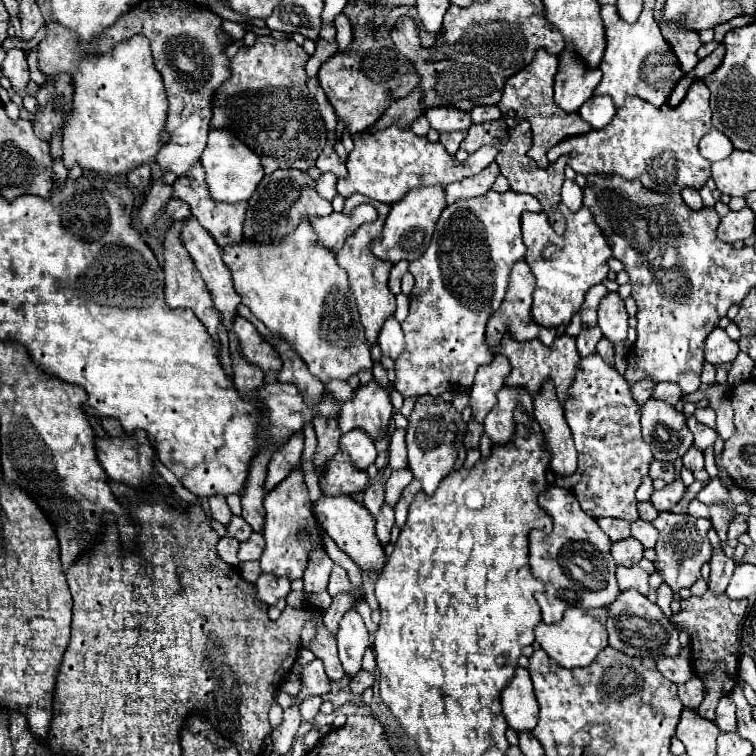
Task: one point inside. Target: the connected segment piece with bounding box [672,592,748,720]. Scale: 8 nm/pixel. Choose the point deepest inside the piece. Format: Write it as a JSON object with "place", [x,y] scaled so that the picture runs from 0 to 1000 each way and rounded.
{"place":[942,821]}

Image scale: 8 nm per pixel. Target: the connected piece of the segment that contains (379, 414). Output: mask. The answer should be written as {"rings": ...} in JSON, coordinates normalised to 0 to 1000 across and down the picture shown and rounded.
{"rings":[[[497,503],[484,511],[476,511],[468,519],[468,529],[452,537],[455,545],[447,550],[447,566],[452,574],[476,566],[492,582],[508,577],[513,571],[513,561],[521,548],[521,537],[516,532],[513,516],[503,513]]]}

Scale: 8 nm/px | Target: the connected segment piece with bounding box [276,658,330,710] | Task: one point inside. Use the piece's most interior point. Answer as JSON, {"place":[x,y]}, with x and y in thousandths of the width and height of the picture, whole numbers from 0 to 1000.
{"place":[417,902]}

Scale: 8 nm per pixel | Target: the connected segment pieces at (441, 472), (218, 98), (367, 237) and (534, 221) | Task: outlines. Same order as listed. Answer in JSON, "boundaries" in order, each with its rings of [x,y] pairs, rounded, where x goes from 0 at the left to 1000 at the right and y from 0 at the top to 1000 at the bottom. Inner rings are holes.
{"boundaries":[[[[556,524],[545,548],[540,550],[542,561],[537,569],[537,587],[540,587],[540,611],[542,622],[550,635],[556,635],[558,648],[571,656],[579,640],[601,622],[611,619],[616,606],[616,593],[611,587],[616,561],[611,558],[608,545],[595,532],[571,524]]],[[[341,48],[336,61],[320,61],[304,79],[307,101],[280,127],[280,161],[278,172],[302,172],[320,190],[325,190],[347,212],[352,230],[368,222],[392,222],[405,228],[415,220],[418,209],[431,193],[431,169],[421,148],[421,138],[405,116],[402,85],[410,74],[389,53],[365,53],[362,48]]],[[[463,259],[463,262],[471,262],[474,270],[492,270],[497,278],[500,278],[500,288],[489,296],[479,296],[468,304],[466,312],[460,312],[455,328],[450,331],[450,339],[444,339],[447,349],[460,360],[460,373],[463,373],[463,384],[471,394],[471,407],[474,407],[474,415],[476,415],[476,423],[479,423],[479,431],[484,437],[484,450],[487,450],[487,458],[495,458],[497,450],[500,450],[500,442],[511,426],[511,421],[516,421],[524,410],[524,394],[516,389],[513,384],[513,362],[516,362],[516,354],[519,349],[513,347],[505,347],[500,344],[497,339],[492,339],[489,333],[489,320],[503,312],[505,307],[505,299],[508,299],[508,291],[516,280],[516,272],[513,270],[503,270],[497,265],[489,265],[487,259]]],[[[741,270],[741,280],[749,288],[749,304],[743,312],[733,310],[720,280],[690,283],[690,315],[698,328],[693,347],[701,352],[709,368],[709,384],[704,389],[704,421],[709,429],[722,434],[738,434],[741,429],[751,429],[757,423],[757,418],[767,410],[767,402],[772,399],[772,389],[778,386],[778,381],[794,376],[802,368],[802,344],[810,339],[810,331],[778,275],[770,272],[765,280],[757,283],[746,270]],[[725,323],[733,323],[738,331],[728,341],[720,341],[717,333]]]]}

